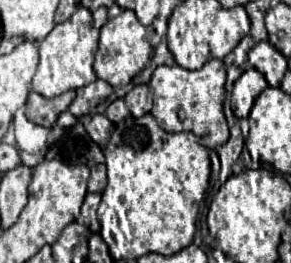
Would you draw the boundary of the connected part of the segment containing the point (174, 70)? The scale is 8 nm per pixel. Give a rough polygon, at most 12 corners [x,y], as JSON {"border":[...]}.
{"border":[[222,60],[158,66],[152,110],[166,132],[226,144]]}

